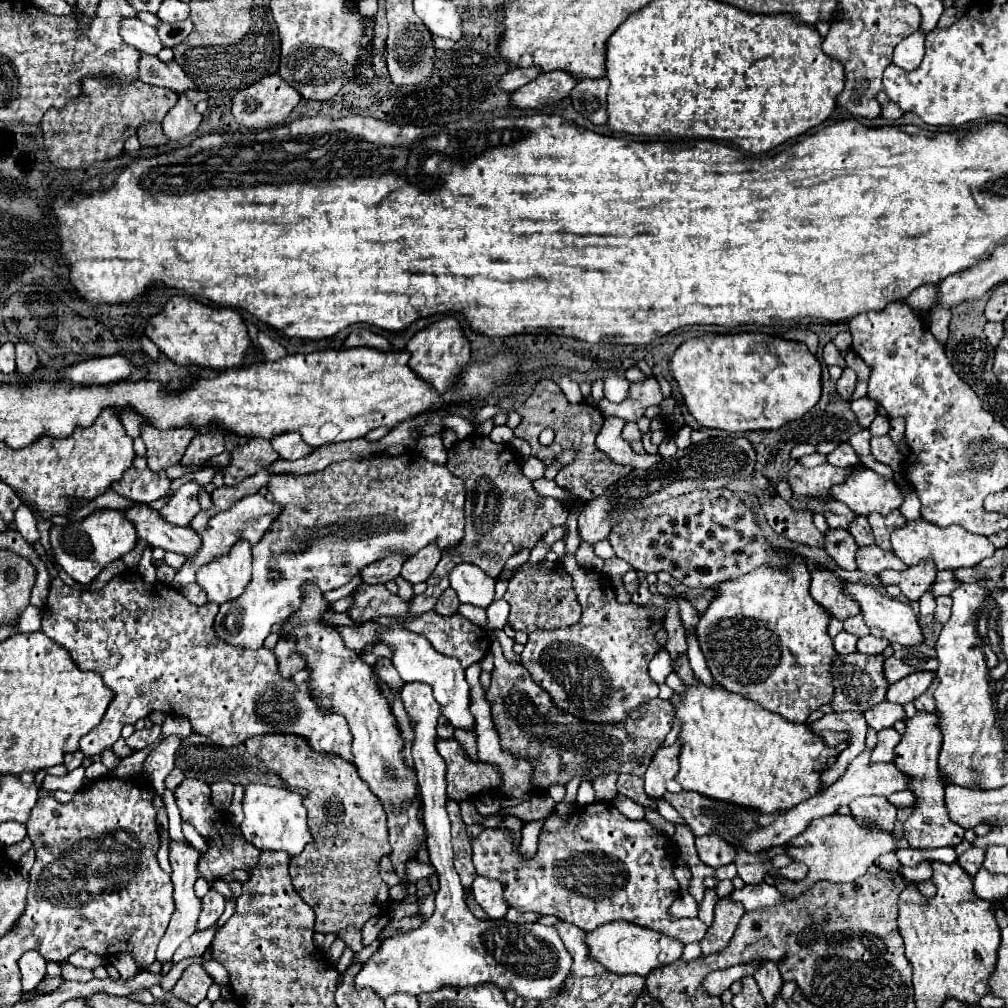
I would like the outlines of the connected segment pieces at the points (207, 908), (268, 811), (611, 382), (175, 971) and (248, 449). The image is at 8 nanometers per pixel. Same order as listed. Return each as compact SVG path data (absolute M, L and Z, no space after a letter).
M209 888L209 892L203 896L203 912L201 912L201 920L199 920L199 930L215 924L219 920L219 916L223 914L223 908L225 908L225 898L219 892L215 892L213 888Z
M249 782L245 786L243 812L245 812L245 818L241 822L241 832L245 840L259 850L285 850L289 852L289 856L297 856L303 852L305 844L311 842L307 816L303 808L303 796L295 790Z
M611 374L605 378L605 398L609 402L623 402L627 398L627 390L629 390L629 380L625 380L623 376Z
M198 956L198 957L184 959L176 963L172 967L172 969L165 975L165 978L163 978L163 980L161 981L161 984L162 984L161 987L165 991L170 991L173 988L173 986L176 984L177 980L181 977L183 970L185 970L185 968L188 965L192 963L202 964L203 961L204 961L203 957Z
M253 438L247 444L231 450L231 462L223 468L223 480L227 486L239 484L241 480L245 480L247 476L253 476L255 472L263 470L275 460L279 460L279 456L271 448L269 440Z

